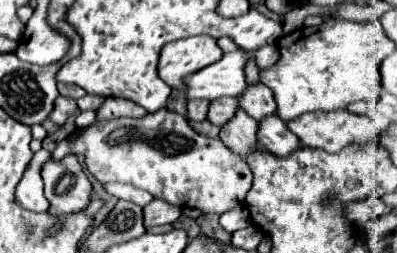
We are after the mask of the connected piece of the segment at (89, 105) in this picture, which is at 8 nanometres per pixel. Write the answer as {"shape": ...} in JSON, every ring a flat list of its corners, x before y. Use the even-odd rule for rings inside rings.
{"shape":[[86,94,86,96,78,98,76,104,78,104,80,110,96,110,96,108,102,104,102,100,104,100,104,98,100,98,100,96,90,96,90,94]]}

